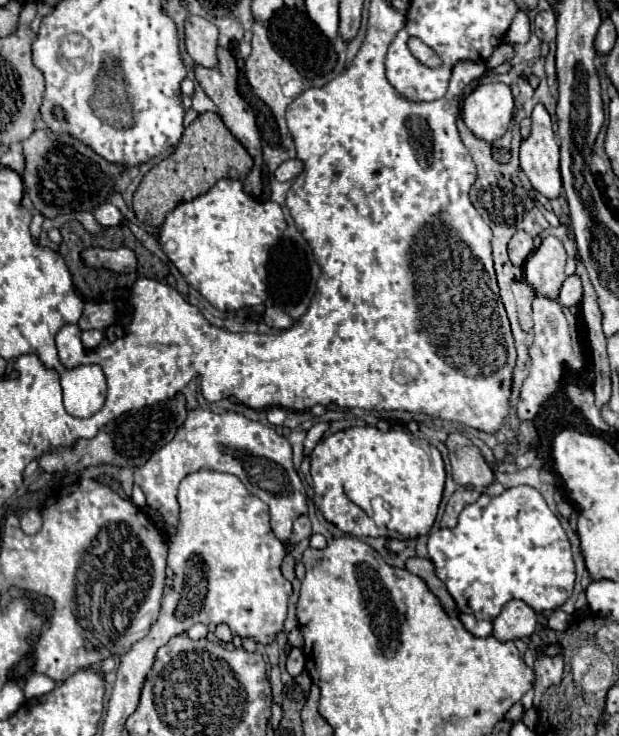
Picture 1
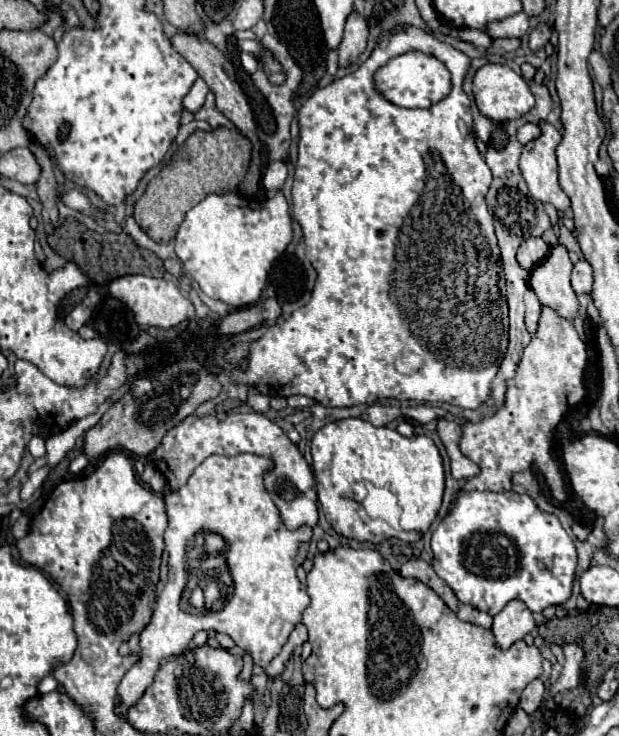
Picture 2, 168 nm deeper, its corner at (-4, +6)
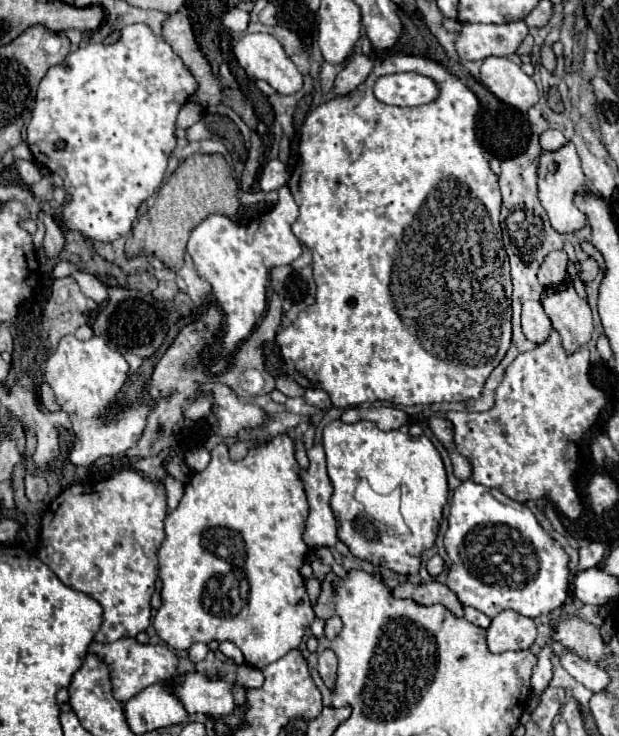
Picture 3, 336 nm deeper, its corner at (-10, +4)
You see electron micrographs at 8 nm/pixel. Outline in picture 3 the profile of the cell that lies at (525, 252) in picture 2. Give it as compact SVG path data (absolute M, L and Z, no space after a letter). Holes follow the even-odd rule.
M552 251L544 257L544 261L540 263L540 269L538 269L538 281L544 285L544 287L554 287L554 285L560 285L564 279L566 279L566 261L568 261L568 255L564 251Z

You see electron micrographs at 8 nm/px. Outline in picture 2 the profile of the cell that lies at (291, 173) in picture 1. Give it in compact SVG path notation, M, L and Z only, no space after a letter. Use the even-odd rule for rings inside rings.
M272 161L266 169L266 173L264 173L262 187L264 189L282 189L282 185L286 181L286 175L288 175L286 163L284 161Z

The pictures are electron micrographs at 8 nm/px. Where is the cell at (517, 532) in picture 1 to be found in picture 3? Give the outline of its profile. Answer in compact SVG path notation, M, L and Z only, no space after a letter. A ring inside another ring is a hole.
M468 479L462 481L462 485L454 491L448 523L450 527L444 535L444 549L450 557L446 585L458 595L464 605L476 607L488 617L496 617L504 609L514 609L520 615L532 619L564 605L570 595L572 581L572 573L568 569L570 557L564 547L546 533L528 505L508 499L502 493L492 493L488 487Z

